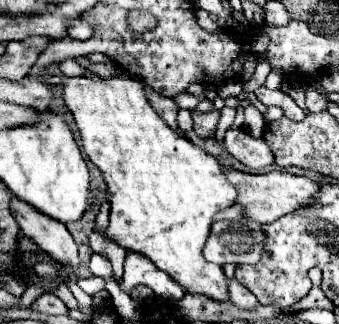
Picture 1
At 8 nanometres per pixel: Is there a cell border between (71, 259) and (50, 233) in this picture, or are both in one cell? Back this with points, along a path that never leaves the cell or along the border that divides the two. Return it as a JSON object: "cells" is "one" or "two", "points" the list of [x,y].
{"cells":"one","points":[[57,249]]}

